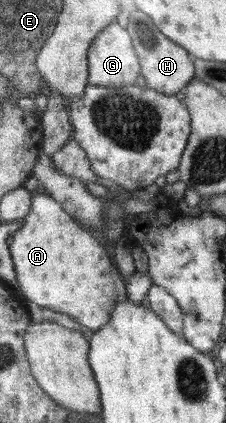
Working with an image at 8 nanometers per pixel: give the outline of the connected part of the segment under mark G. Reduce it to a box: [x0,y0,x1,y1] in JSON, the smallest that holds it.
[88,22,141,87]

